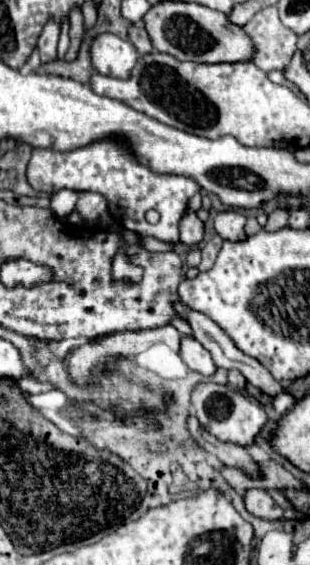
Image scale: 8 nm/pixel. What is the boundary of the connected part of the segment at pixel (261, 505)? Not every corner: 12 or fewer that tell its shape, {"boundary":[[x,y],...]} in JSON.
{"boundary":[[249,489],[245,507],[259,519],[279,521],[283,509],[263,489]]}

